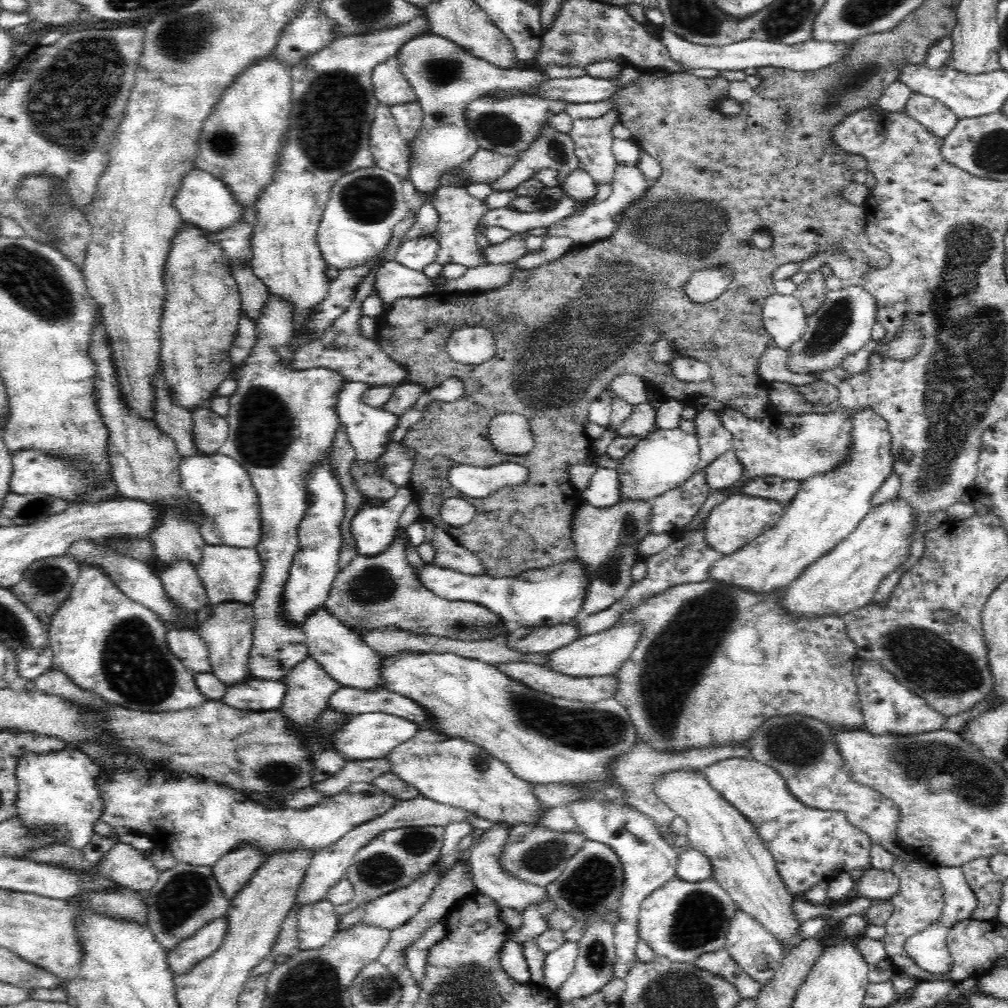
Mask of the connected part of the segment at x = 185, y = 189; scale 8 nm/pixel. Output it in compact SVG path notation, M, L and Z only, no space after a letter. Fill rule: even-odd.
M198 168L188 171L183 176L174 195L173 206L186 225L214 232L236 224L236 220L240 218L240 206L234 203L234 199L231 198L230 191L227 190L224 183L214 178L208 171Z

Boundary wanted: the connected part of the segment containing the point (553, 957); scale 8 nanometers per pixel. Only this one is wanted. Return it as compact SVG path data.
M566 942L558 950L547 954L544 960L544 982L540 986L552 993L560 990L574 974L577 954L578 947L573 942Z

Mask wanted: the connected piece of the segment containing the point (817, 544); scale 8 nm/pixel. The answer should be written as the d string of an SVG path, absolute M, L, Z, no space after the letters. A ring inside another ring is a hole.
M866 405L856 412L854 423L856 423L856 432L854 432L856 454L852 456L852 462L834 474L819 476L818 479L813 479L810 483L802 485L803 488L798 492L792 506L785 510L782 520L779 520L770 530L766 530L758 538L751 540L750 544L745 544L734 554L715 560L710 565L710 570L707 572L709 582L719 584L719 586L739 588L739 590L749 592L754 596L770 596L776 592L781 593L806 568L812 566L822 556L826 556L830 550L834 550L837 544L840 544L851 532L854 532L854 529L869 512L870 497L891 474L891 432L888 421L874 411L874 407Z

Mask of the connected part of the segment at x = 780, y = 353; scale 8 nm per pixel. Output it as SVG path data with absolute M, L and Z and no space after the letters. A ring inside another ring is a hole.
M774 345L766 348L758 362L755 364L755 375L762 383L771 383L774 381L790 382L799 386L814 386L822 382L822 378L810 375L789 374L787 372L786 360L788 350Z

